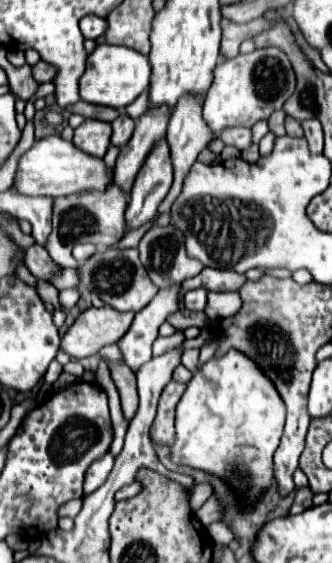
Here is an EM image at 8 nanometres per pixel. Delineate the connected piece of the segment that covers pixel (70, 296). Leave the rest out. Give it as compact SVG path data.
M78 284L76 288L62 290L62 292L60 292L60 302L62 302L62 306L72 308L72 306L78 302L78 298L80 298L80 290L82 290L82 286L80 286L80 284Z

